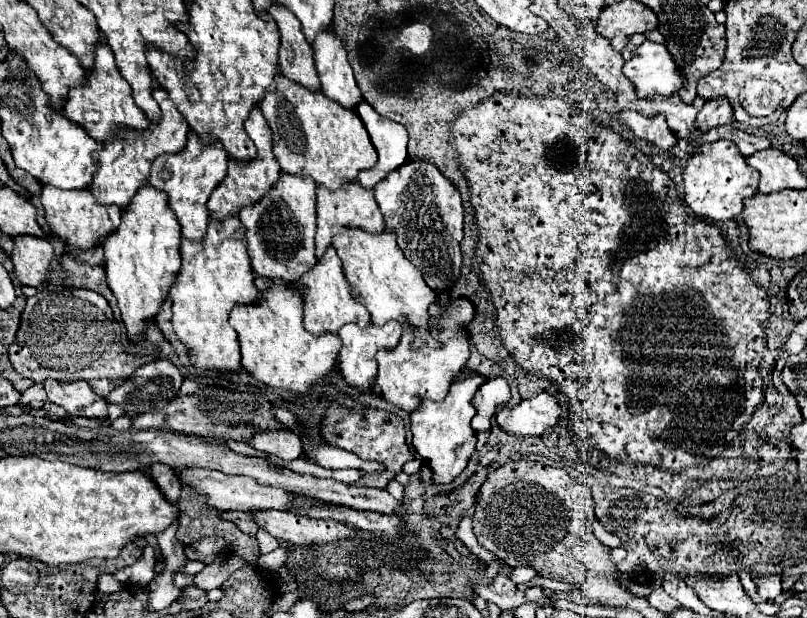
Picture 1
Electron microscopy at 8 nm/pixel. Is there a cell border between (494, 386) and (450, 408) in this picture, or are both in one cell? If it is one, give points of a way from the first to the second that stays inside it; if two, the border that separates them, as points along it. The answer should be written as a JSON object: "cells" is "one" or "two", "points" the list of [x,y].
{"cells":"two","points":[[476,432],[471,425],[471,421],[476,415],[476,407],[473,401],[475,393],[485,382],[486,376]]}

